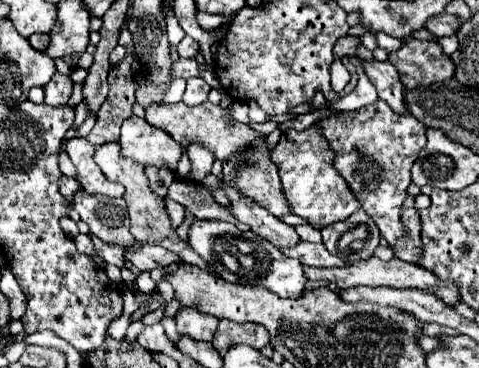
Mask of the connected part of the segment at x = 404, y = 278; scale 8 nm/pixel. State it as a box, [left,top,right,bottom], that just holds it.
[304,256,458,304]

